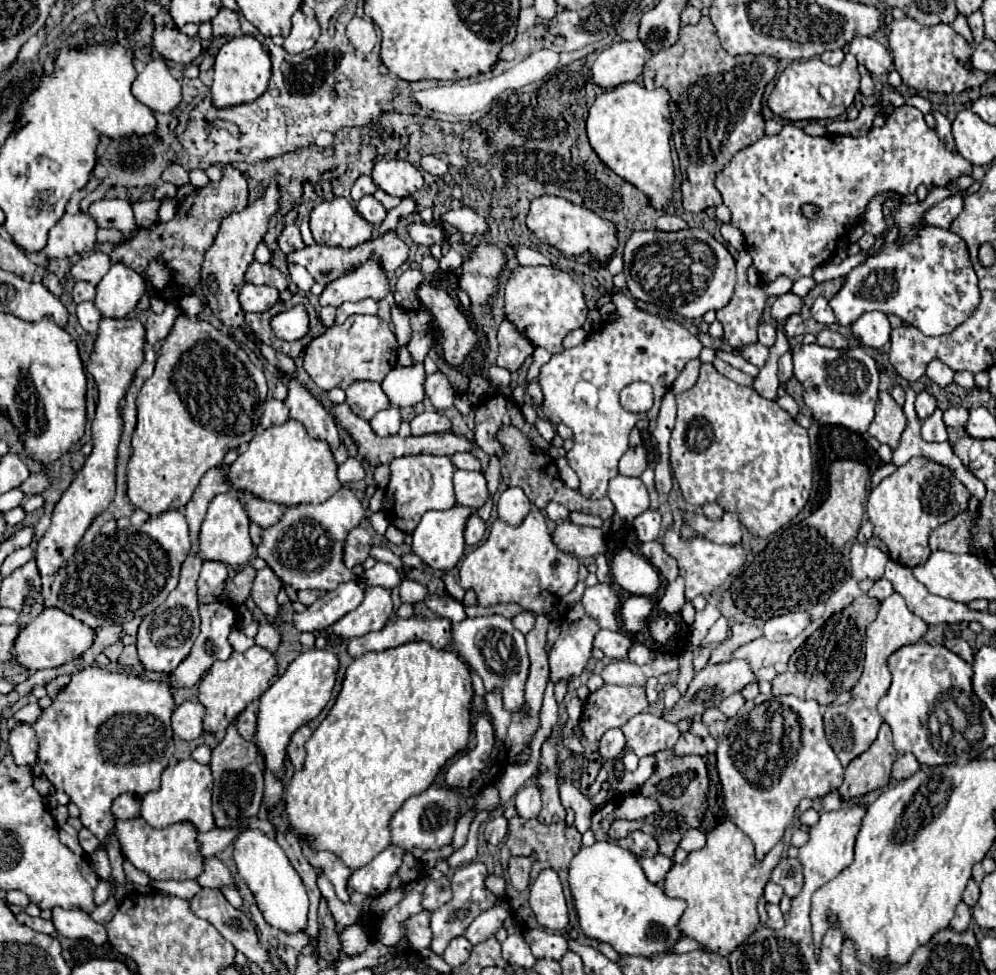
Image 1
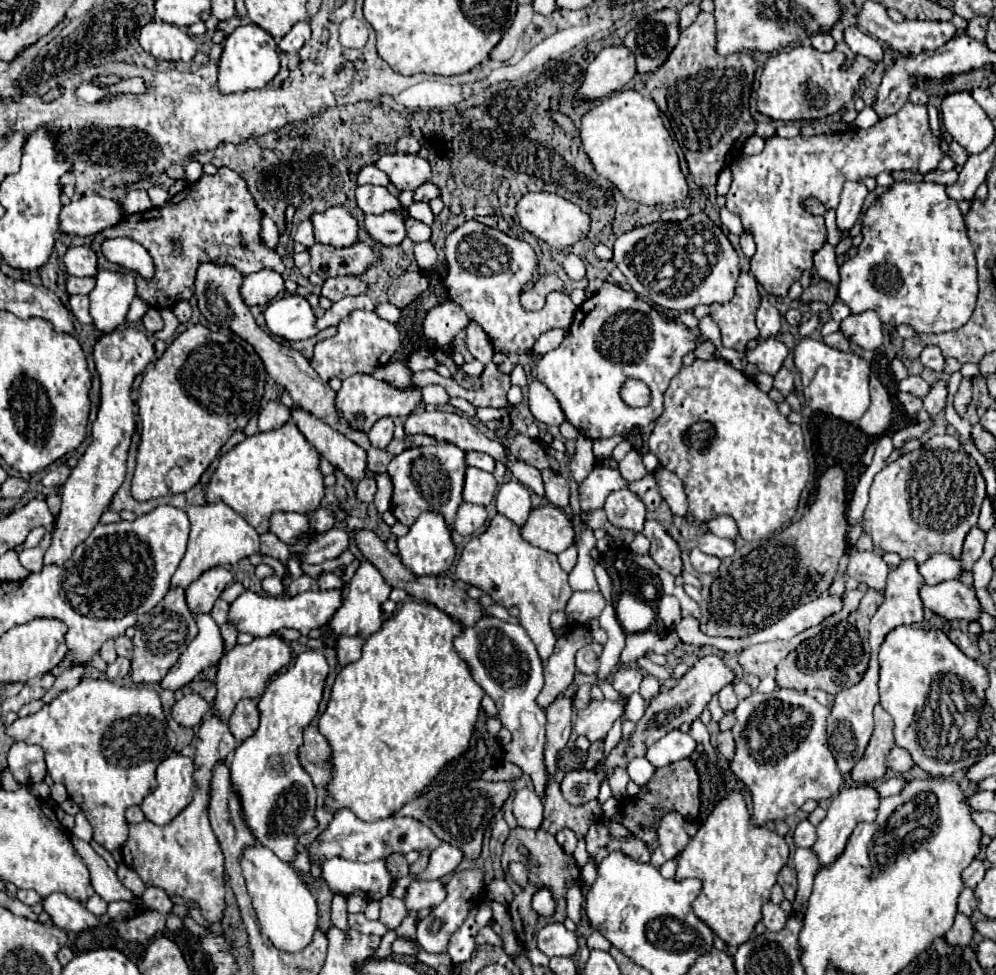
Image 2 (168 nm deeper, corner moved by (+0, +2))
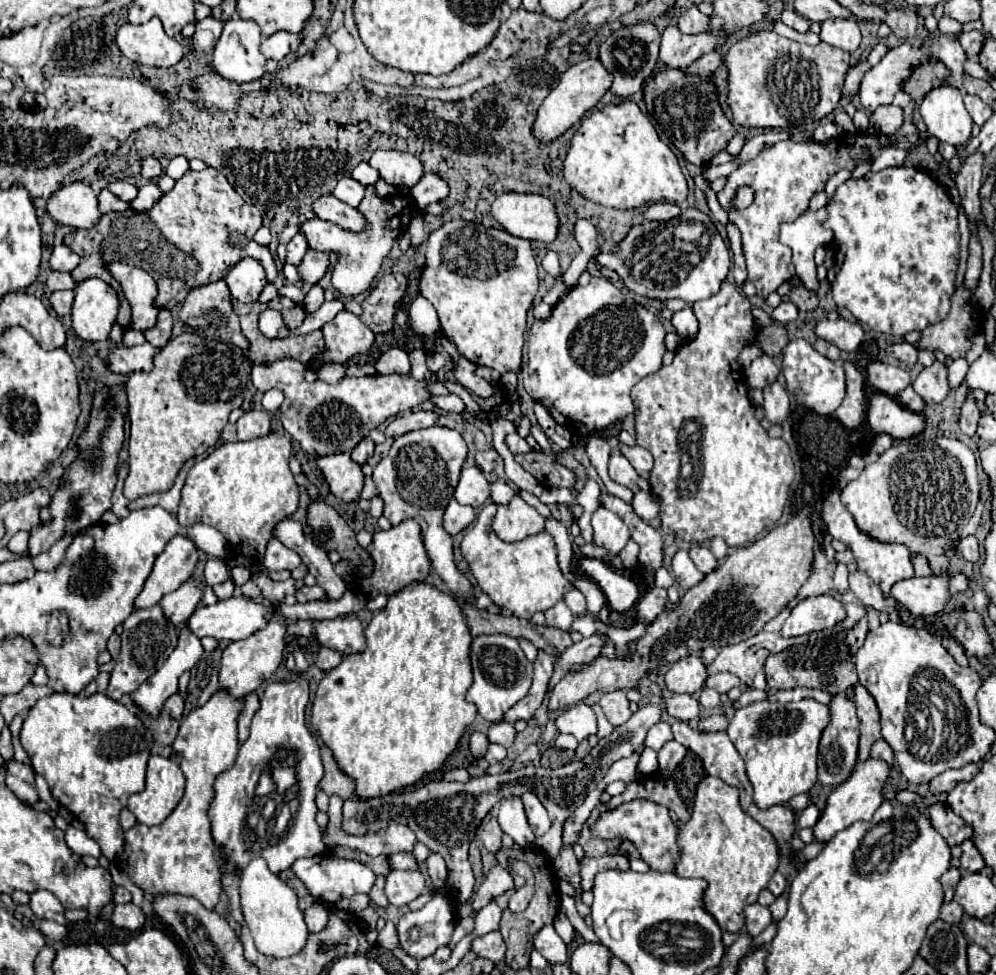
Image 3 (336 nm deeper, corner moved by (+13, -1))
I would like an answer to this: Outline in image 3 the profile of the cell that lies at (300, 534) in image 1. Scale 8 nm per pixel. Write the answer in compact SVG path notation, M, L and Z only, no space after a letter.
M315 585L315 587L301 587L301 589L295 593L295 599L297 599L299 603L319 601L319 599L323 599L323 597L325 597L325 591L323 591L319 585Z

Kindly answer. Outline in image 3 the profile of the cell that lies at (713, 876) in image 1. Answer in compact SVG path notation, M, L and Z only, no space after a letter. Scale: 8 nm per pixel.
M703 775L691 819L681 825L677 843L681 847L681 863L675 867L679 877L701 877L709 883L705 891L705 909L717 919L719 927L739 933L745 925L743 909L757 901L761 889L767 887L779 865L779 851L773 835L749 817L739 805L739 791L725 781Z

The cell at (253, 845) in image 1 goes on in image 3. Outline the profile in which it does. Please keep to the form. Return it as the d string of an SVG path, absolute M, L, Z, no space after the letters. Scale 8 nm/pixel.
M261 857L253 859L247 865L247 869L243 869L239 895L245 923L255 939L255 947L263 955L281 959L281 957L291 957L305 947L309 929L303 921L303 911L297 905L297 895L287 883L283 883L277 875L273 875L267 869L267 863Z

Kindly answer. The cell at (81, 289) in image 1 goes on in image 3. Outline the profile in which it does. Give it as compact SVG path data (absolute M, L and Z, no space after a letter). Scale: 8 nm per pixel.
M51 271L49 279L47 279L47 287L51 291L61 291L61 289L75 289L77 283L73 281L73 277L69 273L61 273L61 271Z

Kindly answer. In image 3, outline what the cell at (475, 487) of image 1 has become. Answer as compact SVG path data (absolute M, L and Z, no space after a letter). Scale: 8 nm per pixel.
M465 465L461 471L459 485L455 489L455 499L461 505L479 507L489 499L489 481L479 467Z

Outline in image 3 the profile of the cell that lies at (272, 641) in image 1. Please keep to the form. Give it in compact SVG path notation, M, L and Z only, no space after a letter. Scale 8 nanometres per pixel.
M297 621L287 625L287 635L301 635L310 638L313 635L313 626L311 621Z

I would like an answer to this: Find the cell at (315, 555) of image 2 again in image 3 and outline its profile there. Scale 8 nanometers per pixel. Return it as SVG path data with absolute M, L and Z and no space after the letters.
M273 533L271 541L267 543L267 549L265 549L265 559L261 563L265 569L269 571L283 571L283 569L295 569L297 565L301 565L301 559L299 555L285 547Z

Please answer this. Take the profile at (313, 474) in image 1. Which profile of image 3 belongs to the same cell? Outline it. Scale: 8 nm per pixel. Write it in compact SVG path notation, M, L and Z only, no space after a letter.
M269 433L251 441L223 443L203 461L195 463L187 475L177 519L189 527L207 523L223 533L231 553L261 561L273 527L295 513L299 505L297 483L289 471L291 441L281 433Z

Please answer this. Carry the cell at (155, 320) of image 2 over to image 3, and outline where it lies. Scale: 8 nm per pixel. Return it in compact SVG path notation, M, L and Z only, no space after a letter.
M111 263L107 267L111 269L113 279L121 283L125 298L133 309L131 327L139 331L151 329L159 313L159 309L155 307L155 297L158 294L155 279L147 271L139 267L131 267L127 263Z

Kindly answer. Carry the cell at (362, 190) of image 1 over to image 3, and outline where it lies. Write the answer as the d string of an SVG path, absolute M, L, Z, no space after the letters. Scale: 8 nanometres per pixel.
M359 163L353 173L351 173L353 179L357 179L361 185L373 185L379 181L379 171L373 169L369 163Z

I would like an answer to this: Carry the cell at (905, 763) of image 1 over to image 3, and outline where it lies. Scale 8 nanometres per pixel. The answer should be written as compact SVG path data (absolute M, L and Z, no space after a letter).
M879 739L879 741L873 743L873 747L871 747L871 757L875 757L875 759L885 759L887 763L893 763L893 751L891 751L891 747L887 745L885 739Z

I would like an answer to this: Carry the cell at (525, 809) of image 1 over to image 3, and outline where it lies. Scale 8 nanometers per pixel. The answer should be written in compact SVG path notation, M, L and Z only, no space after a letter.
M509 797L509 799L501 801L499 825L501 825L503 833L513 837L513 841L517 845L521 845L523 849L533 847L535 835L531 833L531 827L527 823L527 815L525 815L521 797Z

